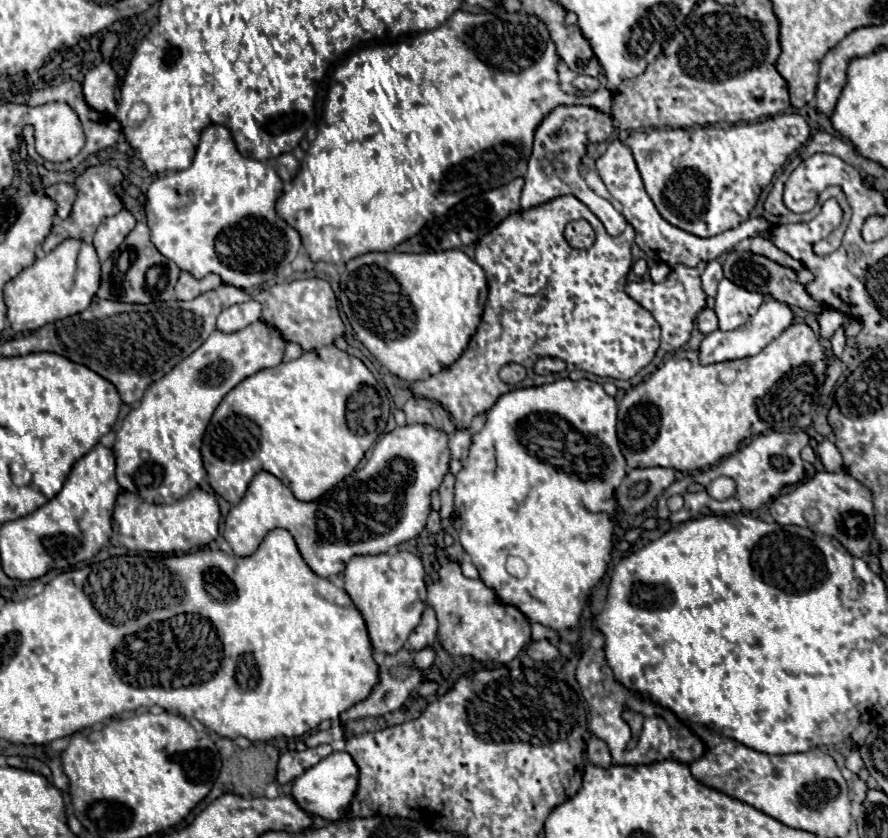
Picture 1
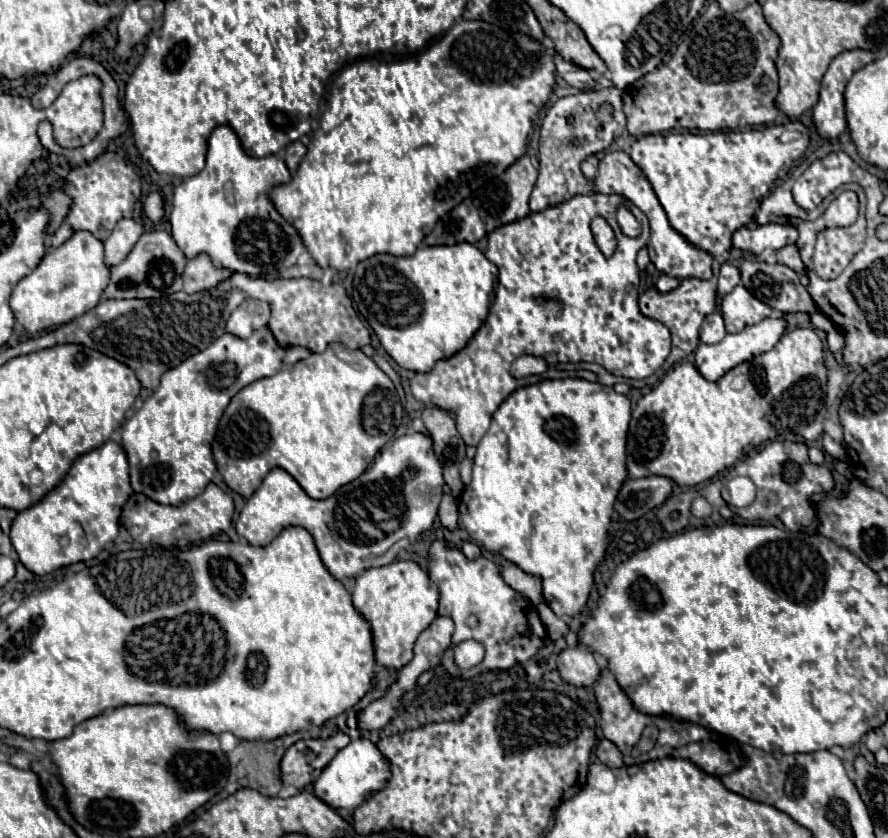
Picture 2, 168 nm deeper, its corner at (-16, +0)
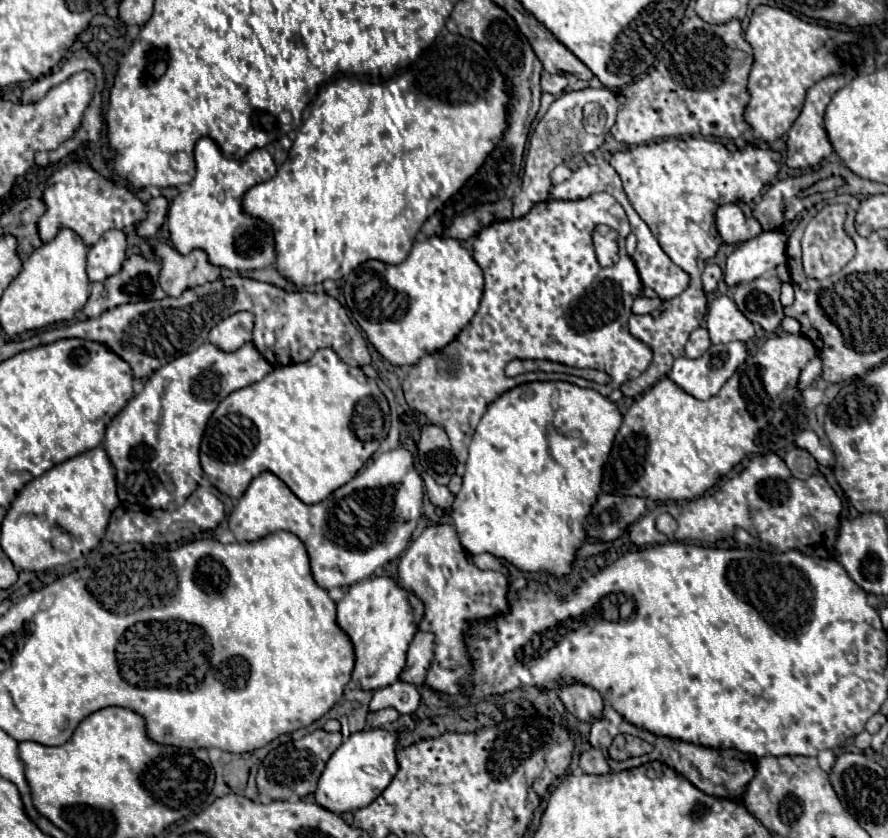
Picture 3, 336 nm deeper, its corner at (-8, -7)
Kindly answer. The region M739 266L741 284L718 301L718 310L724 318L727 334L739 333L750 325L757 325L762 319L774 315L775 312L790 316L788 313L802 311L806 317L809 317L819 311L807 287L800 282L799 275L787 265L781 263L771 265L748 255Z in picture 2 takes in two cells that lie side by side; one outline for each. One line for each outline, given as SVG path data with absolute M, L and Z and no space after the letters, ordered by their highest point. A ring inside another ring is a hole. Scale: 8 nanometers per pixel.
M748 255L739 266L741 284L744 284L744 287L757 299L770 305L774 312L790 316L788 313L802 311L806 317L809 317L819 311L816 302L808 293L807 287L800 282L799 275L787 265L781 265L781 263L771 265L766 261L759 261L755 256Z
M738 284L732 292L720 298L718 310L724 318L727 334L739 333L775 313L770 305L752 295L744 284Z

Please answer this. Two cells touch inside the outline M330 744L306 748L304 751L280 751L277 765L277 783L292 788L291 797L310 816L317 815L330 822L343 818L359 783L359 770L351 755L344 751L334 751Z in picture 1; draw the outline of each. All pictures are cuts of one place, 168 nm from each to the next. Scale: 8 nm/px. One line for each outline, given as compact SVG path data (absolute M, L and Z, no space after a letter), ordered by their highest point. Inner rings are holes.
M330 744L318 745L318 747L306 748L304 751L287 750L280 751L277 765L277 783L284 788L290 786L294 779L297 779L316 765L321 759L333 752Z
M334 751L321 759L316 765L307 769L294 782L291 782L289 790L291 797L296 800L301 809L310 816L317 815L330 822L343 818L352 798L356 794L359 783L359 770L351 755L344 751Z

